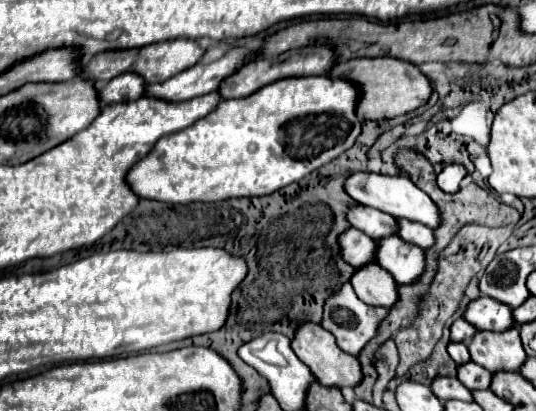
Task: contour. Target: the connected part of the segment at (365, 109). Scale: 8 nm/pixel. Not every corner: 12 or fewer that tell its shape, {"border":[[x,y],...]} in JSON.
{"border":[[391,56],[353,58],[329,76],[365,90],[357,114],[385,120],[427,104],[431,80]]}

